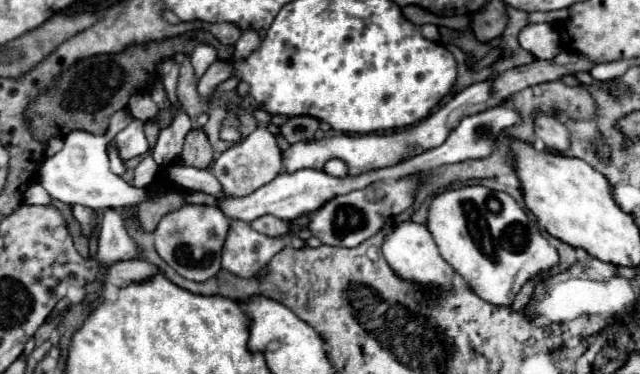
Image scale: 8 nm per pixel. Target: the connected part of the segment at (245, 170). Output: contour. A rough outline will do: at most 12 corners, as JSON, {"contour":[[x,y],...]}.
{"contour":[[265,127],[215,159],[211,171],[231,197],[281,173],[281,151]]}

